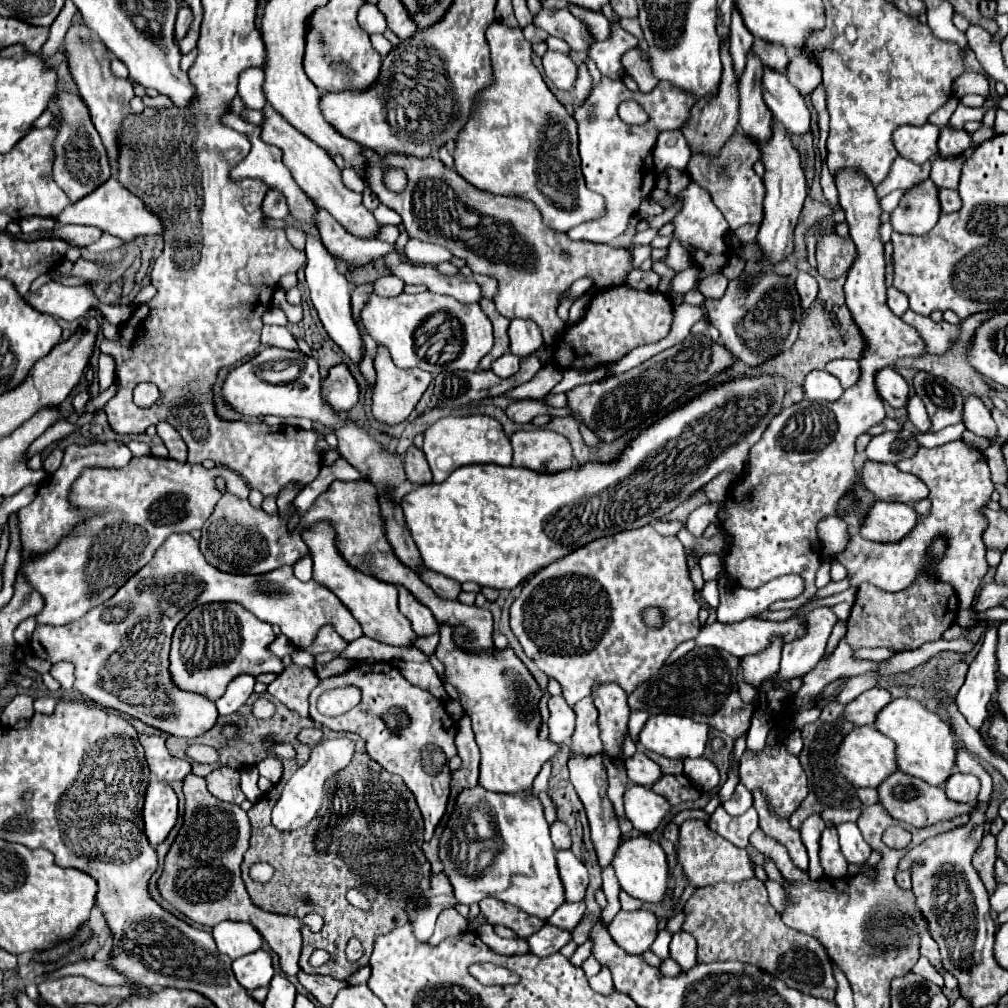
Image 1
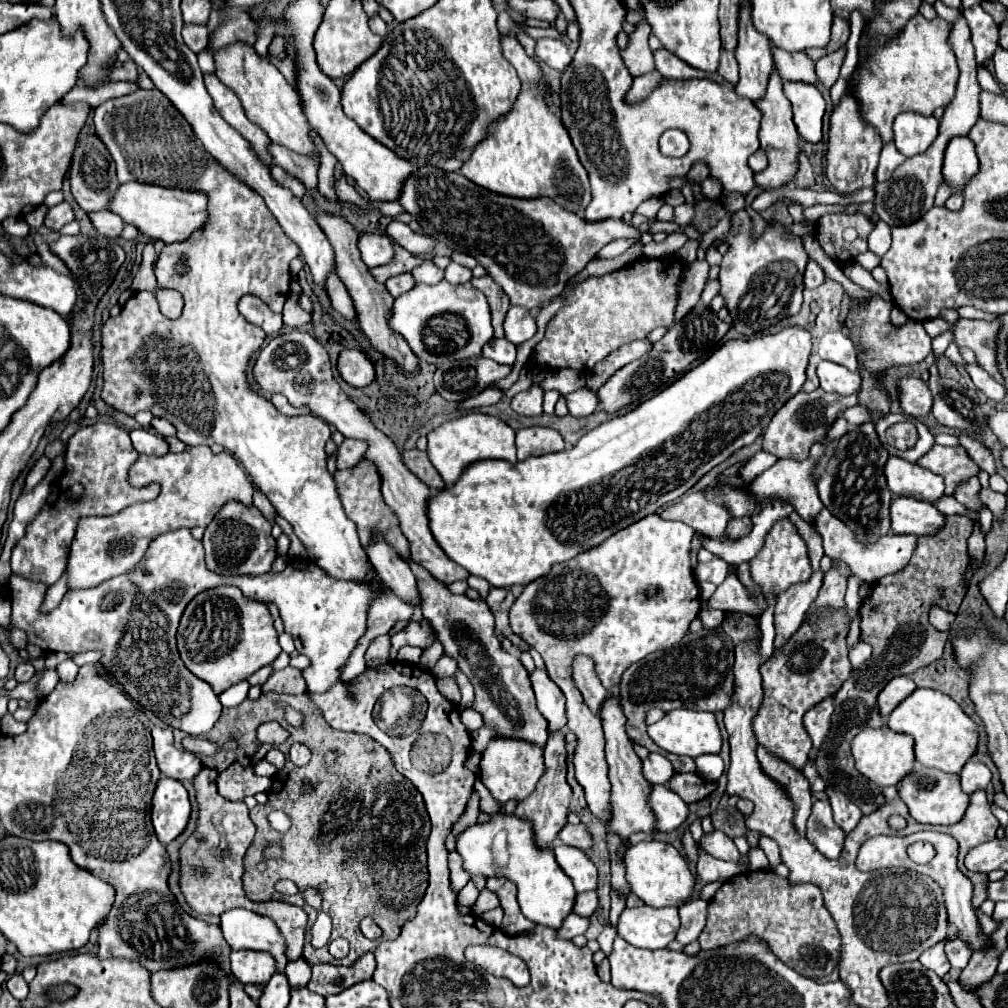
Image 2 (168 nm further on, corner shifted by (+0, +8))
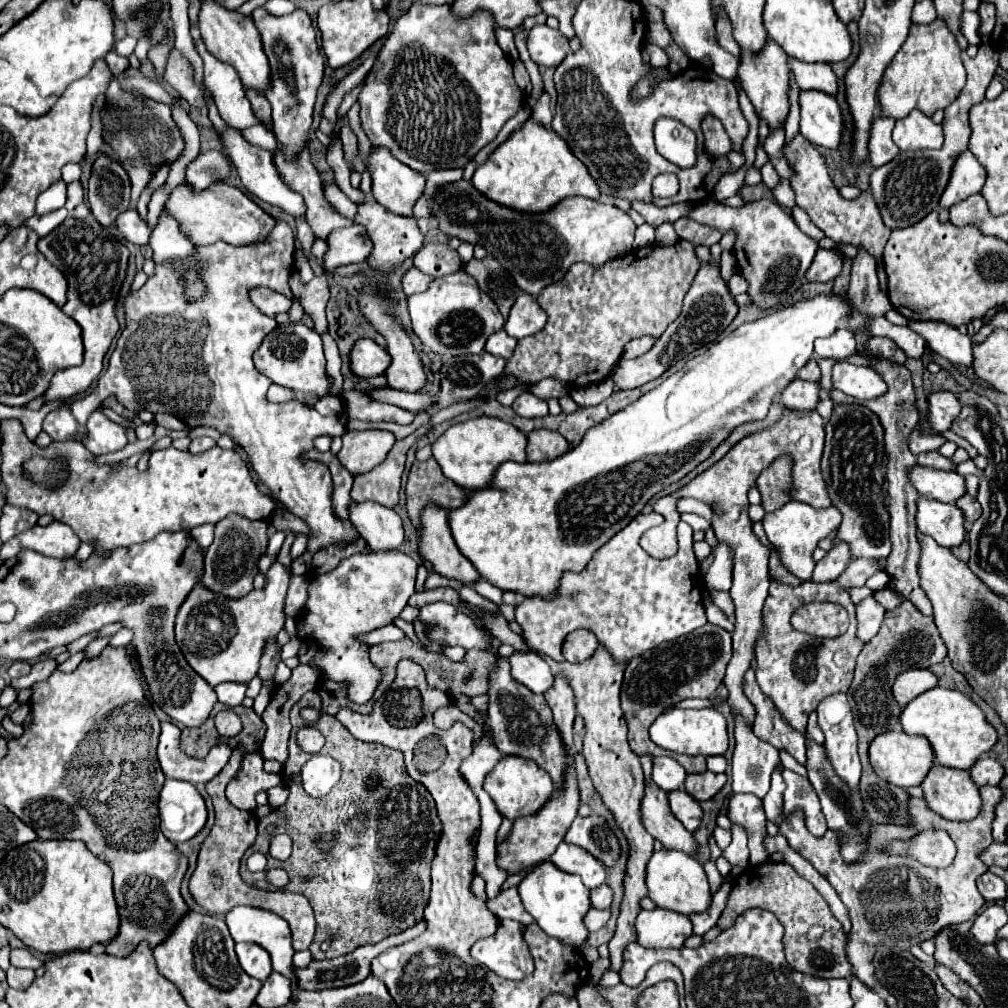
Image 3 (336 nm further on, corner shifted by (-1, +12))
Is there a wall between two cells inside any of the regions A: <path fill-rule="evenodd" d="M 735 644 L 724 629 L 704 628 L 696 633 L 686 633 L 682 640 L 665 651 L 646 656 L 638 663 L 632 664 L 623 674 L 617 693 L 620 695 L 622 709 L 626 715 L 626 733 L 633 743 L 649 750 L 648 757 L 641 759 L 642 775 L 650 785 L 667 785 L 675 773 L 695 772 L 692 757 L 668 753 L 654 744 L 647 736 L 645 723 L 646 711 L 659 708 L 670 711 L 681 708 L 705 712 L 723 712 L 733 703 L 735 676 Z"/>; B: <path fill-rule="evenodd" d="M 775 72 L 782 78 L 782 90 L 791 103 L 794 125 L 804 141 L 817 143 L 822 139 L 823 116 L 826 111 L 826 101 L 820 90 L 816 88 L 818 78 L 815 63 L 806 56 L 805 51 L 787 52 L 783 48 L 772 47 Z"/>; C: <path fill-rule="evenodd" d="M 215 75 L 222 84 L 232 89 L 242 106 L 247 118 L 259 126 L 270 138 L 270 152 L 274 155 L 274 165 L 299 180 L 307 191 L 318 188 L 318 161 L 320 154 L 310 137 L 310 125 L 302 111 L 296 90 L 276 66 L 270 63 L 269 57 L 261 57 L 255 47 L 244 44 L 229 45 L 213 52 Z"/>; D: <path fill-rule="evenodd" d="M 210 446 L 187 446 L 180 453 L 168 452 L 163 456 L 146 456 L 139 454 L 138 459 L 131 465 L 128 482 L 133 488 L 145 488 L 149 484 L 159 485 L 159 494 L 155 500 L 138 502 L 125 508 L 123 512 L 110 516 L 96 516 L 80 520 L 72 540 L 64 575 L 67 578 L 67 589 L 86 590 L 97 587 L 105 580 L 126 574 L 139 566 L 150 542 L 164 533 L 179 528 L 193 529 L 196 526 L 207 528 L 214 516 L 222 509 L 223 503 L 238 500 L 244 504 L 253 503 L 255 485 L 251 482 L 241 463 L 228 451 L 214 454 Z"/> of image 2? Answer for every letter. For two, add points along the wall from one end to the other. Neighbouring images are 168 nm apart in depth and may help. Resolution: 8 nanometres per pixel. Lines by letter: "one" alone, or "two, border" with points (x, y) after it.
A: two, border (649, 752), (656, 751), (662, 754), (670, 762), (675, 772)
B: two, border (783, 81), (789, 79), (815, 85)
C: two, border (271, 143), (282, 145), (287, 149), (314, 158), (317, 161)
D: one

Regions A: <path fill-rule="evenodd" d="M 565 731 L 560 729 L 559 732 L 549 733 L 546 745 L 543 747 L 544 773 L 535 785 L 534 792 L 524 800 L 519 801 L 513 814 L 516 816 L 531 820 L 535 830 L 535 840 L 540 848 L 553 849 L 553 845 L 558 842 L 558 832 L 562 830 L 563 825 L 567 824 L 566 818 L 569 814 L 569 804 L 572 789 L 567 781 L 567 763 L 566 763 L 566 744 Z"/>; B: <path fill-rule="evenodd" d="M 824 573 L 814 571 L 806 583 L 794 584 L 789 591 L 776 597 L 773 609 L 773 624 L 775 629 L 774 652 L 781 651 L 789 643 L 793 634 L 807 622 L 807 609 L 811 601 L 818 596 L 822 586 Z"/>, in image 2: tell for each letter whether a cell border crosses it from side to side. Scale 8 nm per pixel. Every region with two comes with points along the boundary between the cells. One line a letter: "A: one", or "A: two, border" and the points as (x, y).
A: one
B: one

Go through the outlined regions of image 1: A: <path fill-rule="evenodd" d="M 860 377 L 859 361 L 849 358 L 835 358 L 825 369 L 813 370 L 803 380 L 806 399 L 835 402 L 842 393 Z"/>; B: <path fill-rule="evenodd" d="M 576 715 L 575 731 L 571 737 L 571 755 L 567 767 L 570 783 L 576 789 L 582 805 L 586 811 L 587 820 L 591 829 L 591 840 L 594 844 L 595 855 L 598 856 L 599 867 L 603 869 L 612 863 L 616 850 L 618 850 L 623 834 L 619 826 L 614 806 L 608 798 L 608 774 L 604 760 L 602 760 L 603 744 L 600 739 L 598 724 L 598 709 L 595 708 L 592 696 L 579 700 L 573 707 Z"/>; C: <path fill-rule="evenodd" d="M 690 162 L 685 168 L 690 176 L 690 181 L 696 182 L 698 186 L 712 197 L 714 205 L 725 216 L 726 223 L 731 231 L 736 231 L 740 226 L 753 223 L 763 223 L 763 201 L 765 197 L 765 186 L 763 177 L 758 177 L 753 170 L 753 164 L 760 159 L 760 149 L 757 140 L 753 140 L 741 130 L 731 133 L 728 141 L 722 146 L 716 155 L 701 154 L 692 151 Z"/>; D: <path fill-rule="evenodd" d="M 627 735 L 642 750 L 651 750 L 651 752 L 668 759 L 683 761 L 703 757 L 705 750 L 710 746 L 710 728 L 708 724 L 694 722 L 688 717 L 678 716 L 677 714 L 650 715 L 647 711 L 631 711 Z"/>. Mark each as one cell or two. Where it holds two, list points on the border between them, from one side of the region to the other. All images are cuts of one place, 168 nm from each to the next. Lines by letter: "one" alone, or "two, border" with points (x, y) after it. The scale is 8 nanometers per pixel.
A: two, border (824, 369), (829, 371), (845, 388)
B: two, border (572, 752), (584, 755), (601, 753)
C: one
D: two, border (650, 715), (638, 733), (639, 745)

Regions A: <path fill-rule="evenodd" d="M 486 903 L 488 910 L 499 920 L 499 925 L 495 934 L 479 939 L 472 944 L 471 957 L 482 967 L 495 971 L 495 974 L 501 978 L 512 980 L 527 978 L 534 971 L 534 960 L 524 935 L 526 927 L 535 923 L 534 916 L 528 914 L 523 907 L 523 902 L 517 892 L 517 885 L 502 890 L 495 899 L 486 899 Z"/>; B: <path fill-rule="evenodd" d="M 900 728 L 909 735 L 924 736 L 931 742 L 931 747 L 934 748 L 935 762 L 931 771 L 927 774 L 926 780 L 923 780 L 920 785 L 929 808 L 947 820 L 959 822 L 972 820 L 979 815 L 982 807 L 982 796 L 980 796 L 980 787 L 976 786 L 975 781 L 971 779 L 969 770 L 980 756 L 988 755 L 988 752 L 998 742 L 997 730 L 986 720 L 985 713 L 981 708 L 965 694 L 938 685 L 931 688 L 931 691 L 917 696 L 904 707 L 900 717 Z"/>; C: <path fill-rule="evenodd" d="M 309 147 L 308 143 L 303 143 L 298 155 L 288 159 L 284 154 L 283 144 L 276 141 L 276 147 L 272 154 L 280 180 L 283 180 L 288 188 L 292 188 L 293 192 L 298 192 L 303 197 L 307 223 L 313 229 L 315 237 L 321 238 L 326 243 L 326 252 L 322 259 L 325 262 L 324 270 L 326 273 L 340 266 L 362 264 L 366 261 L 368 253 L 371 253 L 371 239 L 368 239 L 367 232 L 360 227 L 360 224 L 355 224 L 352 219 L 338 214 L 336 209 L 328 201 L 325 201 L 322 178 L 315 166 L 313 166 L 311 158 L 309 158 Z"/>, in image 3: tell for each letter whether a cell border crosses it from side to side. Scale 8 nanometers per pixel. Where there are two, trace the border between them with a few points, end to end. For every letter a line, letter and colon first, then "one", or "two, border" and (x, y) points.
A: two, border (499, 921), (504, 918), (510, 918), (519, 921), (525, 927)
B: two, border (935, 762), (952, 767), (968, 770)
C: two, border (353, 222), (351, 225), (335, 228), (326, 237), (326, 241)

